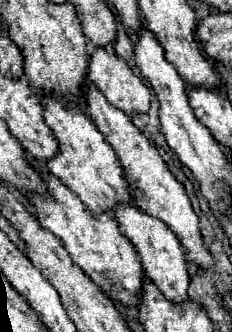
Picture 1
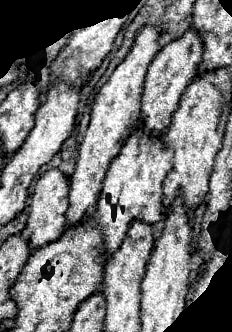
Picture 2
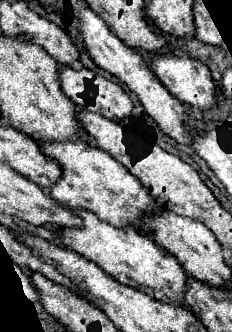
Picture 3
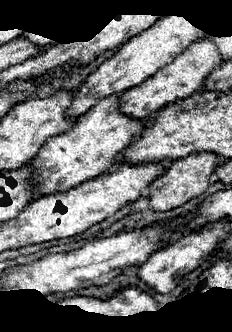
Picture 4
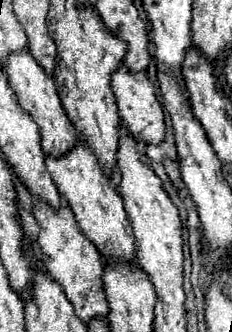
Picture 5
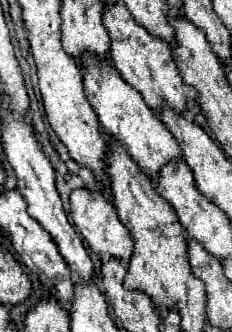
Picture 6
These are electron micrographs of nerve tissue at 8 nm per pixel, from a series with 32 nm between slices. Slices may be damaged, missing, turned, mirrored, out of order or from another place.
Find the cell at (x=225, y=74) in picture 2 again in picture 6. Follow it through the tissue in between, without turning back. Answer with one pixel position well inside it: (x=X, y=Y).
(x=146, y=61)

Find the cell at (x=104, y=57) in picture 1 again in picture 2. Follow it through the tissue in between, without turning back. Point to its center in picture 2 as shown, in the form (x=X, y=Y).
(x=47, y=219)

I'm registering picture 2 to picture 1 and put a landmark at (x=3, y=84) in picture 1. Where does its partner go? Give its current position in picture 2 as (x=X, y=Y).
(x=110, y=305)

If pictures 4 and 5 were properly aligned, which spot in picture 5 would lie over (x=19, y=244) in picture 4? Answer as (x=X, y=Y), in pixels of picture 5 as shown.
(x=180, y=274)

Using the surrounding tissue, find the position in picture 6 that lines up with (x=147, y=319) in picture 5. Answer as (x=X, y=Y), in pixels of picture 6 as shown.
(x=66, y=22)

